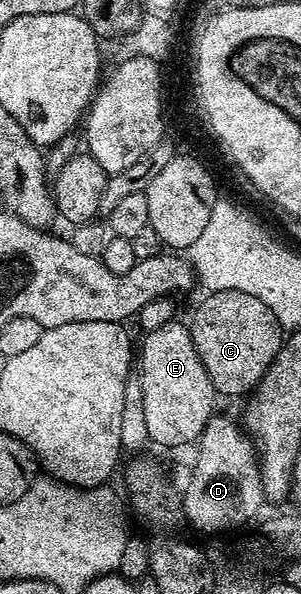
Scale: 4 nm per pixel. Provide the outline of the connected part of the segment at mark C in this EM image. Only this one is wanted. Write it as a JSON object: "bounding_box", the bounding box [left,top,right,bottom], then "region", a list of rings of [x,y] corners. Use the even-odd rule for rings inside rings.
{"bounding_box":[188,290,281,395],"region":[[[215,290],[204,296],[193,314],[193,322],[188,323],[195,352],[199,352],[199,360],[203,360],[203,368],[207,368],[207,376],[218,395],[248,395],[281,351],[281,324],[271,308],[247,292]]]}

